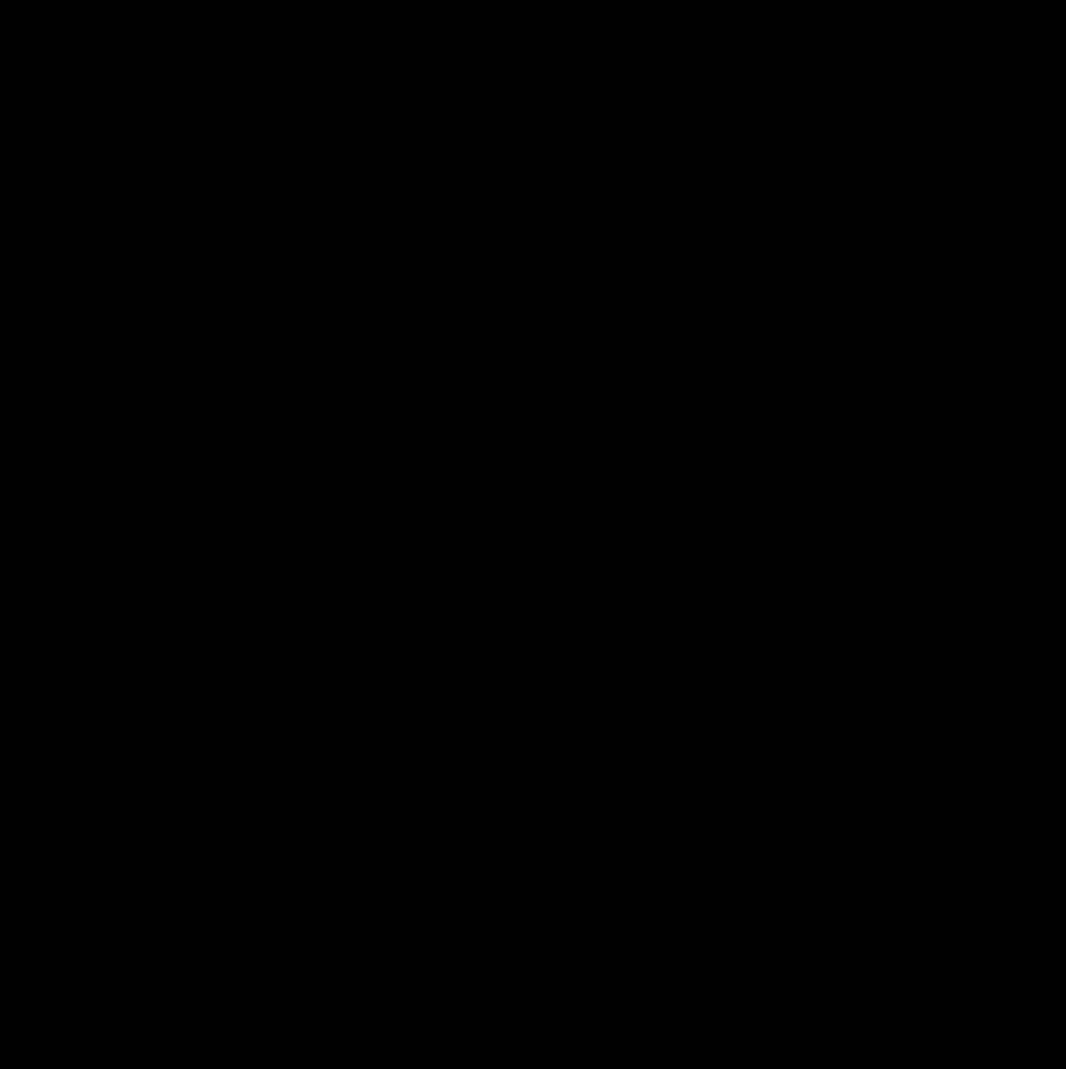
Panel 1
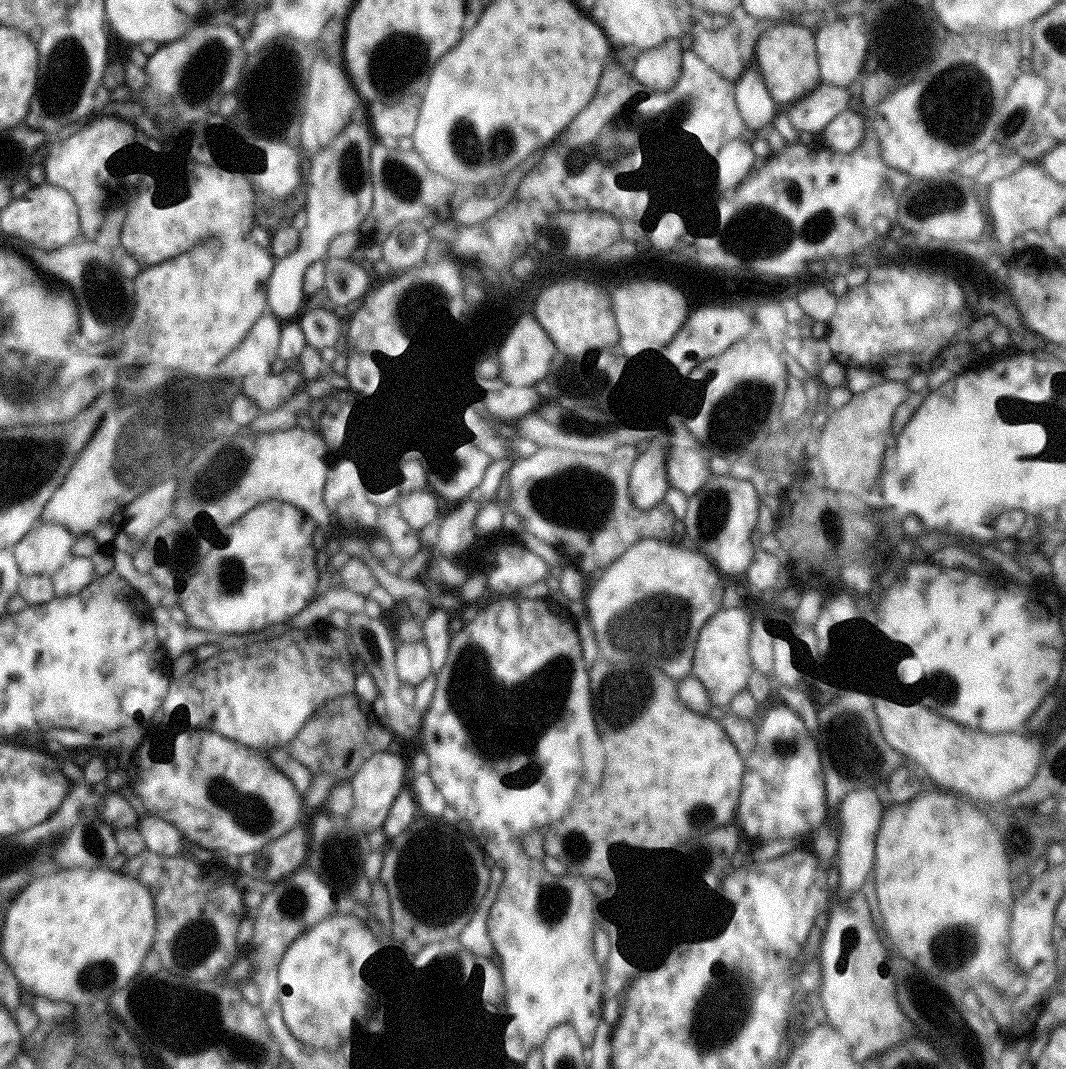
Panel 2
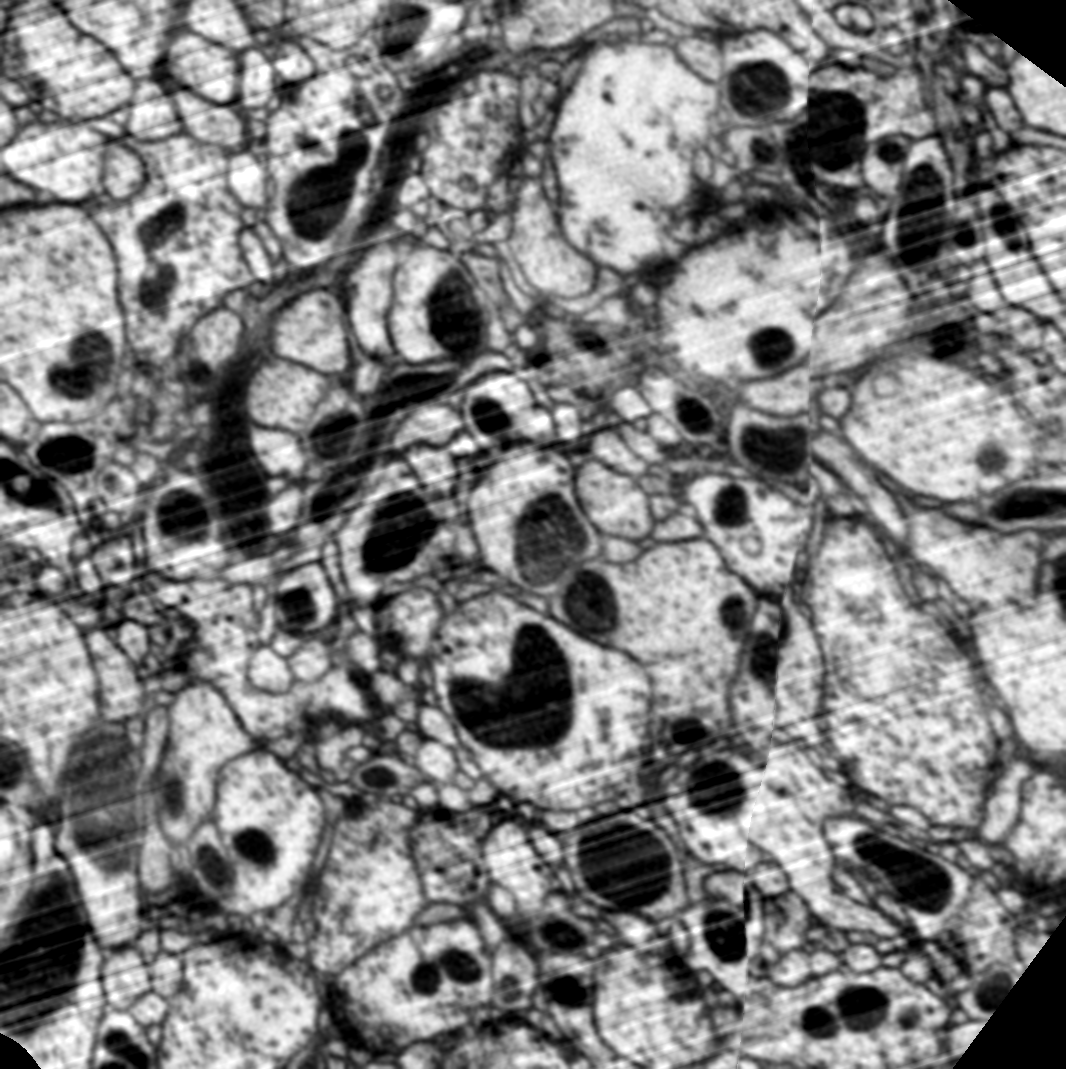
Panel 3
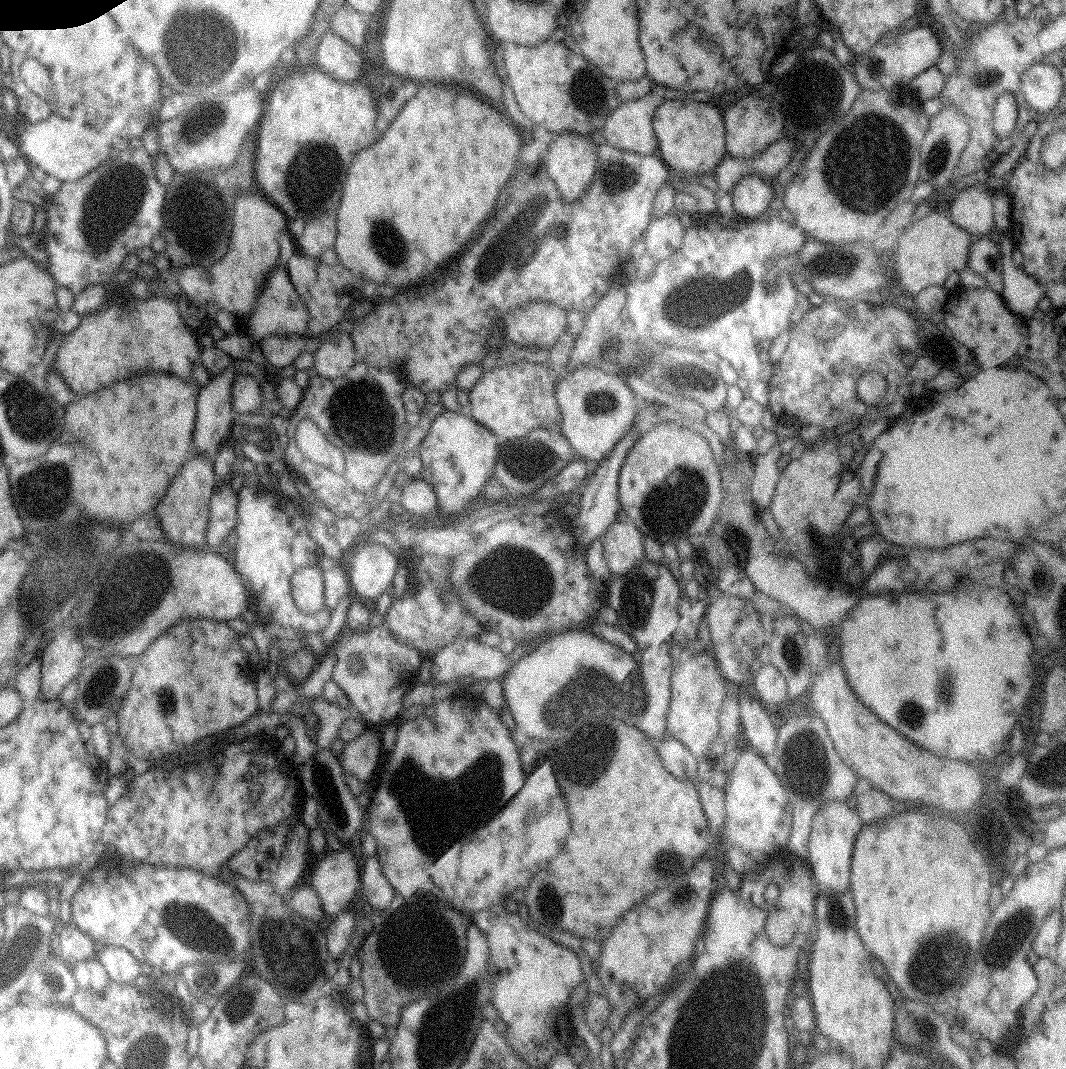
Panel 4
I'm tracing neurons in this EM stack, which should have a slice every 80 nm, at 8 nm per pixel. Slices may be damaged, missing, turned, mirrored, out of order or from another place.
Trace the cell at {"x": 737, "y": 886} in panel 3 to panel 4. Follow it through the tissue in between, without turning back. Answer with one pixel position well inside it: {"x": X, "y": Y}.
{"x": 491, "y": 1048}

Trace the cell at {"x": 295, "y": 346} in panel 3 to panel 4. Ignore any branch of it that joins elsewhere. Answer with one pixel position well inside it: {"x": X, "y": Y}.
{"x": 600, "y": 410}

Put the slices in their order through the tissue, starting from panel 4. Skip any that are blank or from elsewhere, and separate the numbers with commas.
4, 2, 3

